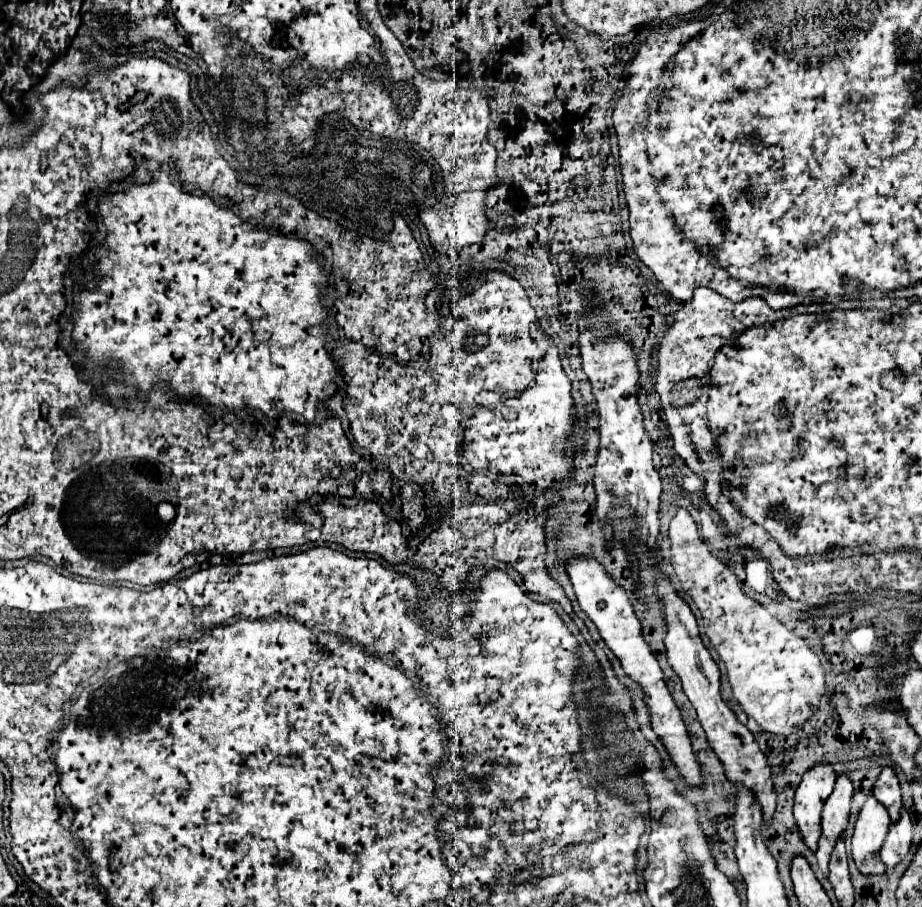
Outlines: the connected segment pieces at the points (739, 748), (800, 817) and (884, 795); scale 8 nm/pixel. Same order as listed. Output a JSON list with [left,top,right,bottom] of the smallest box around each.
[[656,576,776,824],[794,764,836,852],[874,768,902,822]]

